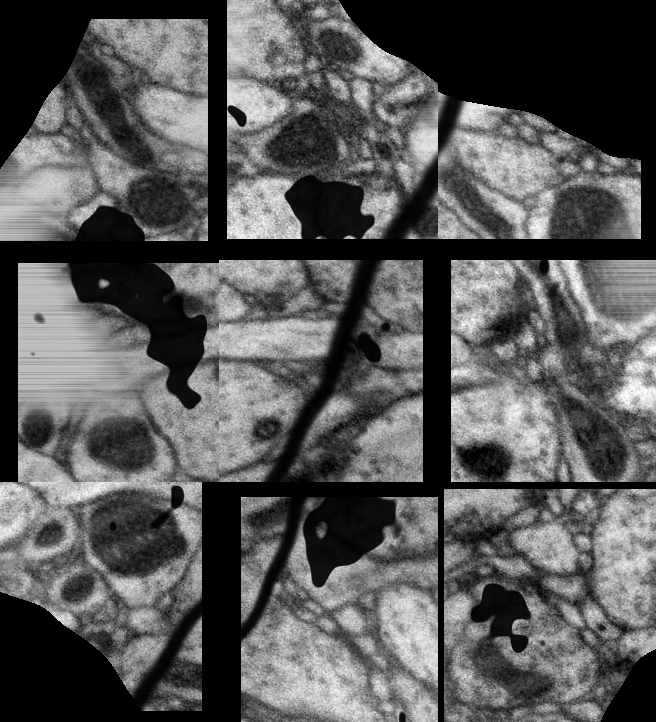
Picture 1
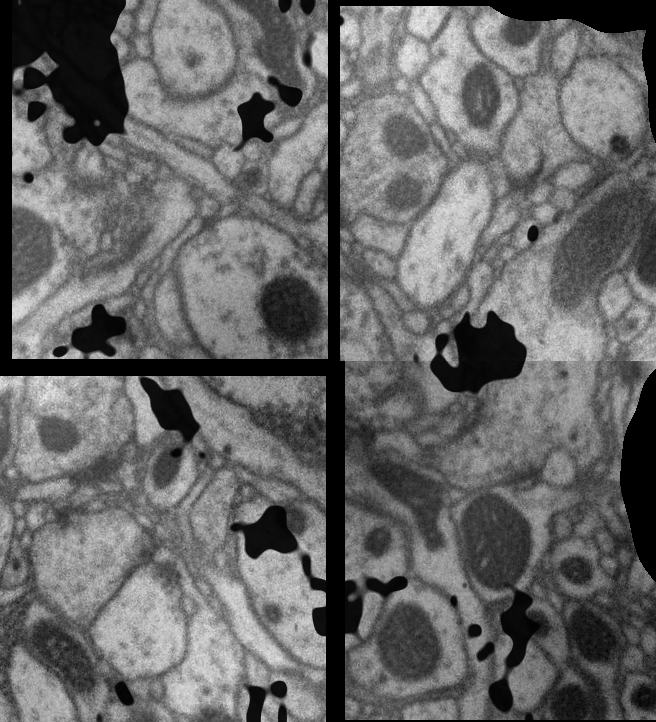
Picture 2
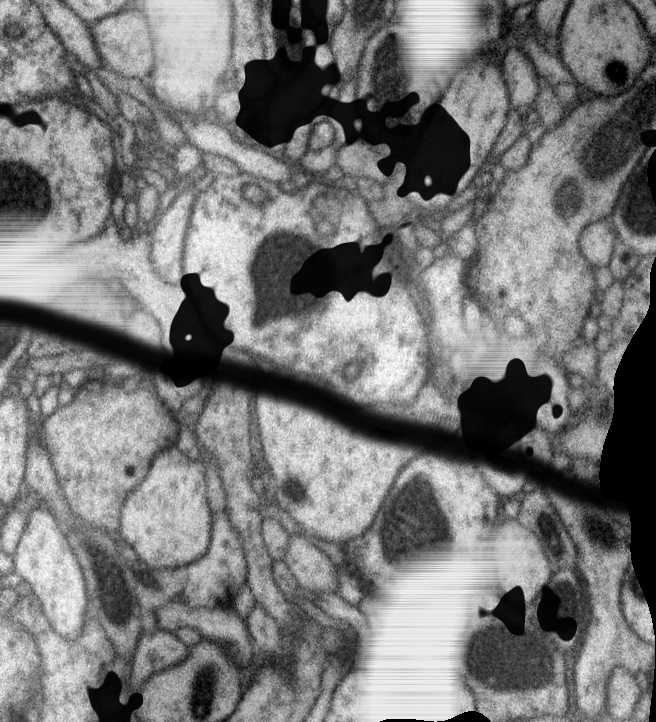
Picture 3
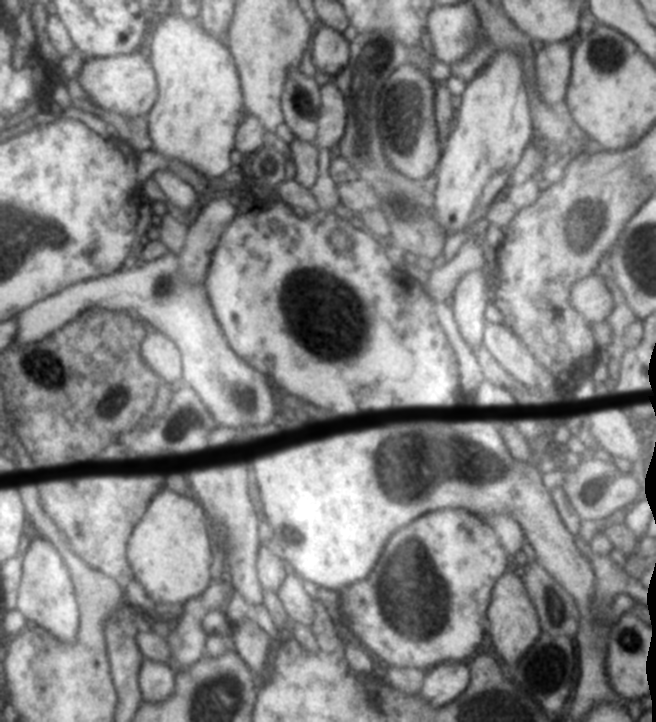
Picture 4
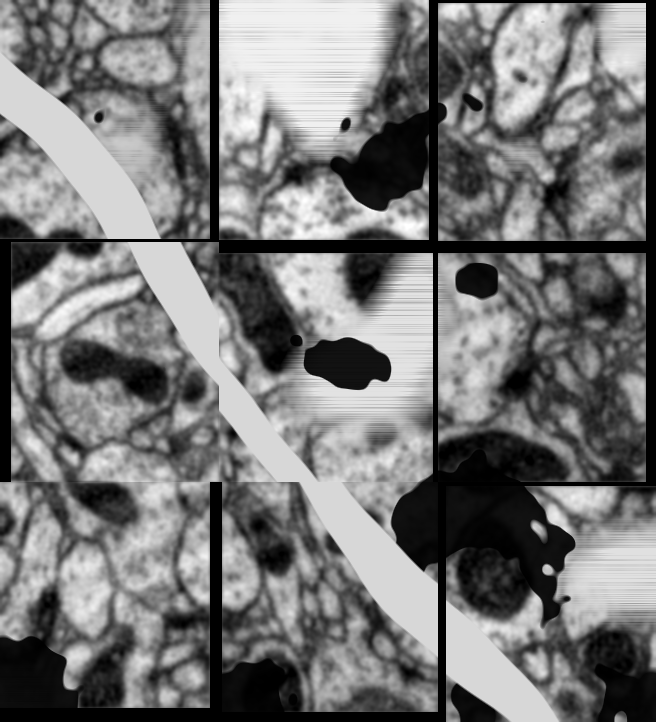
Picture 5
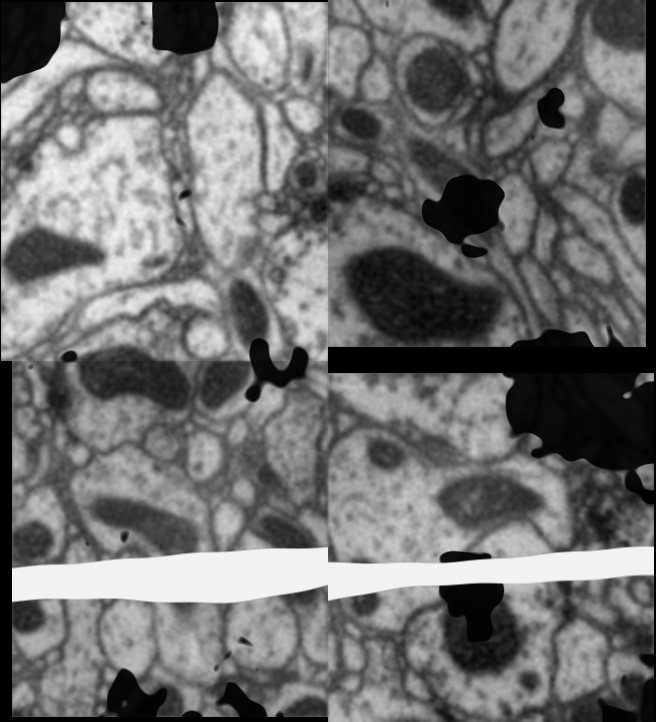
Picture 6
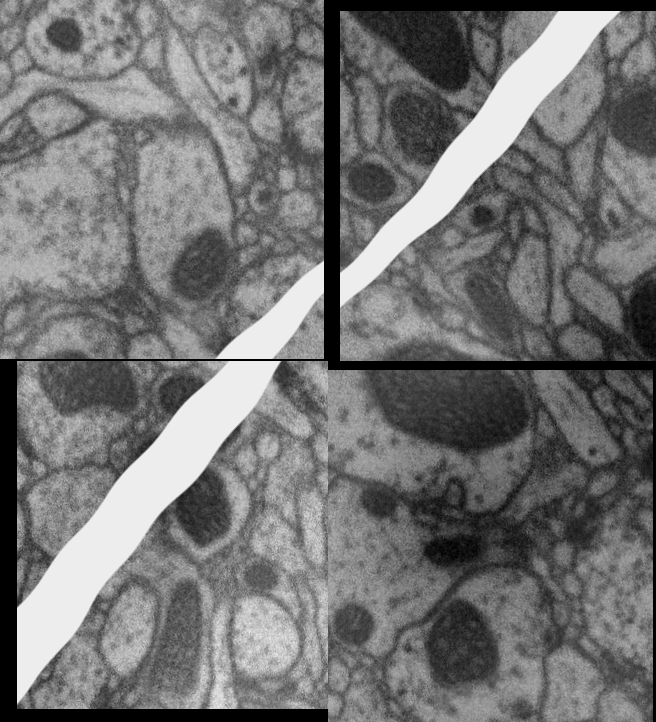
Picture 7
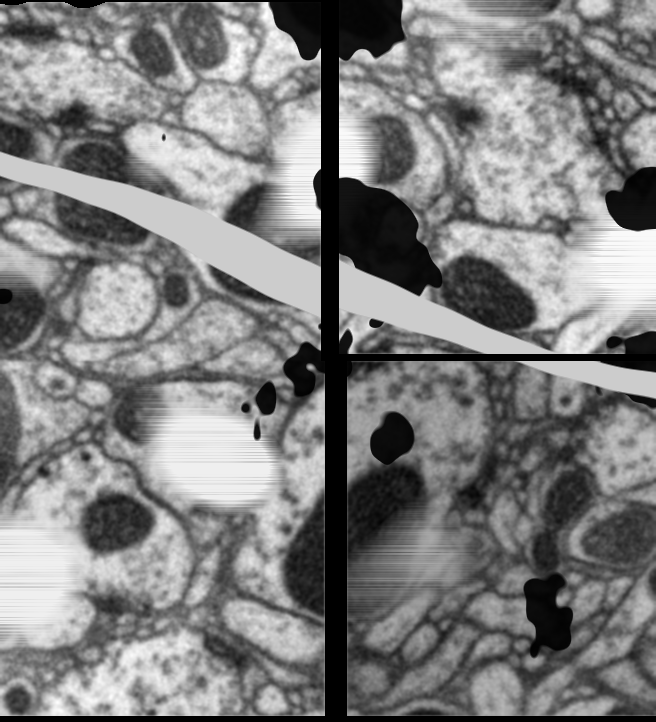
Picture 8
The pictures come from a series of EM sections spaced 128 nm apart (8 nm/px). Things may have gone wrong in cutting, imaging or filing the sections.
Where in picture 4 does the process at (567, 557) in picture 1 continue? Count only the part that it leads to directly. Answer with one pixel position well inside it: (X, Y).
(331, 126)

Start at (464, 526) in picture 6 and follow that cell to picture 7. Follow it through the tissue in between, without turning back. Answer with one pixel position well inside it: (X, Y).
(413, 559)

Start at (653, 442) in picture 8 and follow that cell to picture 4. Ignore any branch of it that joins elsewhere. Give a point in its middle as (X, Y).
(331, 52)

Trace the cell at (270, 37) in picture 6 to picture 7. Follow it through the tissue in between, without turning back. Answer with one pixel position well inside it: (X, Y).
(224, 63)

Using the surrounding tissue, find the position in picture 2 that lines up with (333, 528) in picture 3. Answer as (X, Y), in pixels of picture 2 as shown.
(309, 645)

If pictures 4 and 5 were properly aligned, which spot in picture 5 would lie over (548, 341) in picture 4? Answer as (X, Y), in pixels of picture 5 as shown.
(597, 295)

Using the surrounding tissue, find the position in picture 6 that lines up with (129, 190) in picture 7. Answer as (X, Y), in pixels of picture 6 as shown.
(175, 176)

